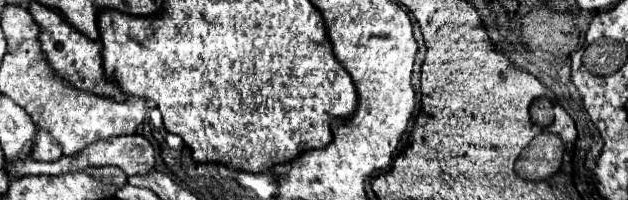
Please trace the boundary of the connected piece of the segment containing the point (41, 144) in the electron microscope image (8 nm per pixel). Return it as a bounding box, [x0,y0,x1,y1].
[30,131,62,161]

